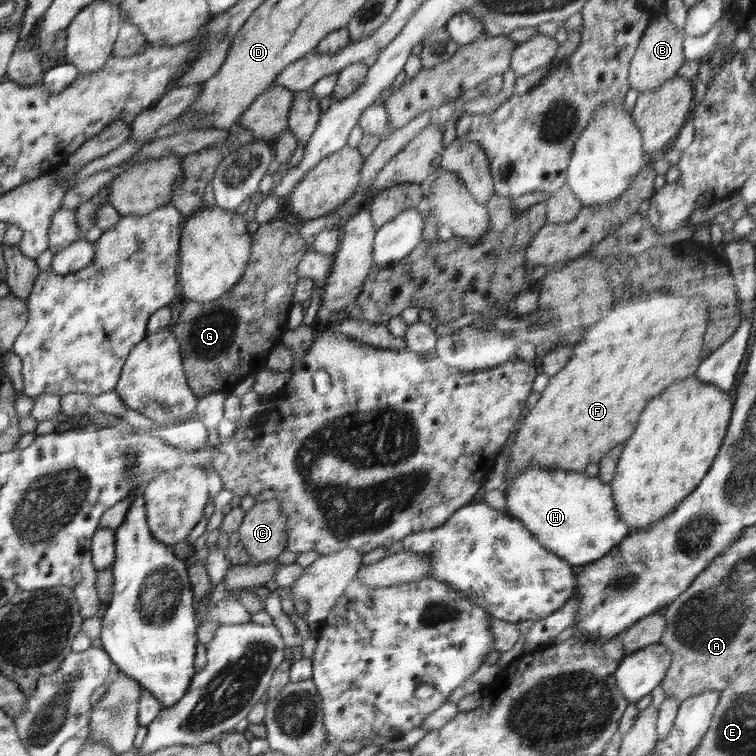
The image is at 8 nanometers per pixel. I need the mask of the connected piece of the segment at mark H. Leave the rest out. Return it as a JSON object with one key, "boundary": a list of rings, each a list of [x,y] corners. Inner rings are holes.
{"boundary":[[[524,466],[522,474],[518,474],[504,487],[507,515],[520,520],[533,534],[533,538],[550,552],[564,558],[566,563],[584,566],[593,563],[617,547],[632,532],[628,523],[622,521],[618,511],[614,509],[612,487],[609,483],[603,483],[598,477],[590,477],[584,472],[544,468],[534,470],[534,468],[538,466]]]}

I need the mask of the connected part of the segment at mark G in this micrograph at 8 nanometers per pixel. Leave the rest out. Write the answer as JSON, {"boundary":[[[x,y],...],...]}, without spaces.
{"boundary":[[[279,217],[260,225],[251,235],[252,252],[240,282],[226,292],[225,296],[212,302],[184,301],[184,309],[171,332],[178,340],[184,373],[197,399],[221,391],[234,379],[241,382],[260,373],[260,370],[265,368],[271,351],[281,342],[283,333],[287,330],[286,324],[293,305],[294,289],[299,279],[296,266],[302,260],[302,256],[310,250],[298,230],[297,222]]]}

